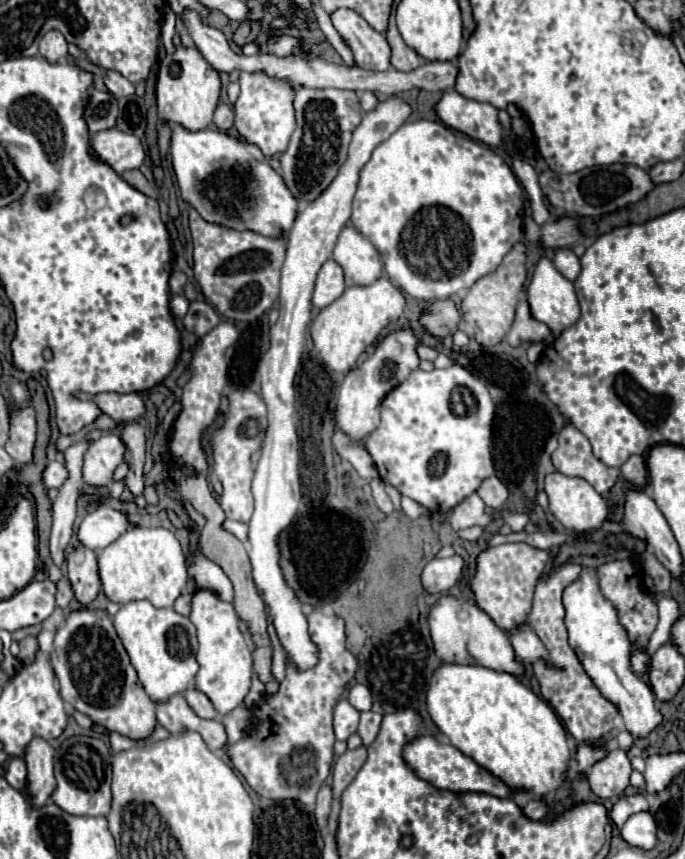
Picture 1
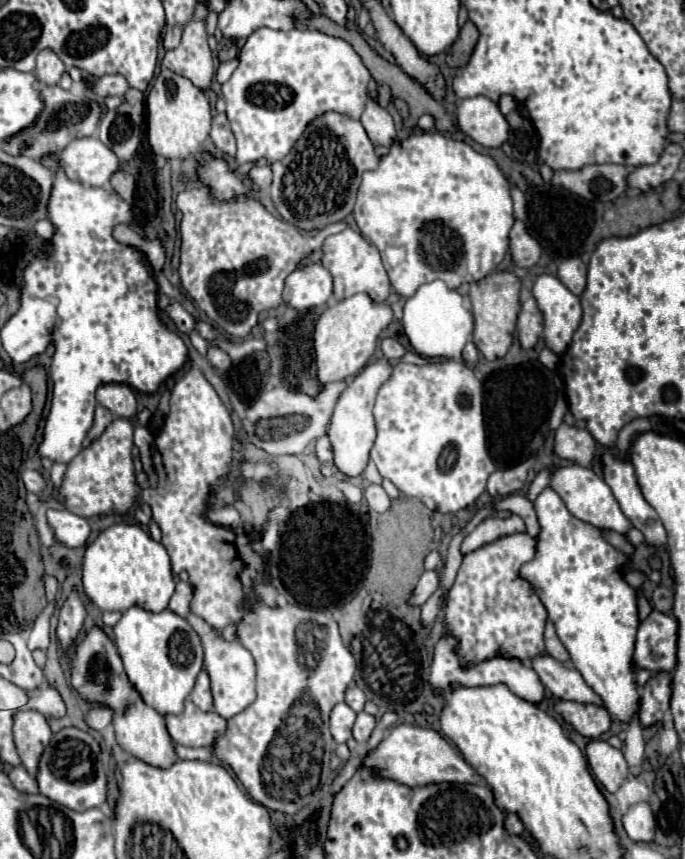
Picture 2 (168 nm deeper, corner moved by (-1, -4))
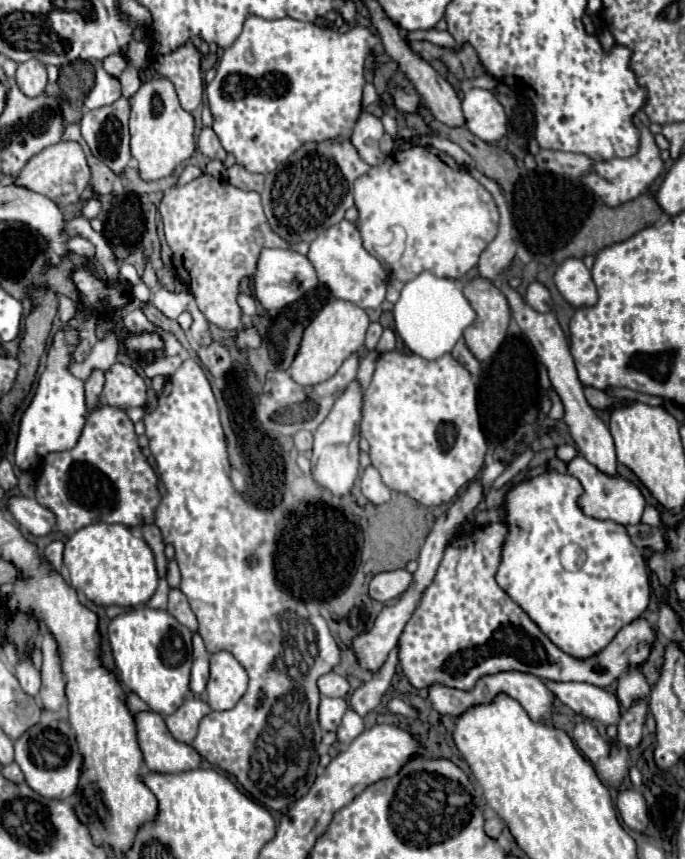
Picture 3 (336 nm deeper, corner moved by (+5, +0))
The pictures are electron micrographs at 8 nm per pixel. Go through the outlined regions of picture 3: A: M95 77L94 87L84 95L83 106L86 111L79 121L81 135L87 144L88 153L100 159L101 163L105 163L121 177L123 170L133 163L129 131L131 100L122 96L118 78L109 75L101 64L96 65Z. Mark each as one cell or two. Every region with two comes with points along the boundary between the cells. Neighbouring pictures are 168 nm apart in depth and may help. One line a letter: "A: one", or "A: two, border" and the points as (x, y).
A: two, border (121, 96), (109, 104), (86, 110)

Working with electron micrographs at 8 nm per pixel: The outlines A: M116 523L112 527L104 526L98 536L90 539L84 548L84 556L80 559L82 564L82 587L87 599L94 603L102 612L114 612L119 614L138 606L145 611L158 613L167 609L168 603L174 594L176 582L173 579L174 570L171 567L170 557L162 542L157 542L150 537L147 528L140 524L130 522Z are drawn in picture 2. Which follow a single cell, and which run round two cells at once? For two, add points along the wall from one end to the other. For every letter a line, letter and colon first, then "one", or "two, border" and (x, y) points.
A: one

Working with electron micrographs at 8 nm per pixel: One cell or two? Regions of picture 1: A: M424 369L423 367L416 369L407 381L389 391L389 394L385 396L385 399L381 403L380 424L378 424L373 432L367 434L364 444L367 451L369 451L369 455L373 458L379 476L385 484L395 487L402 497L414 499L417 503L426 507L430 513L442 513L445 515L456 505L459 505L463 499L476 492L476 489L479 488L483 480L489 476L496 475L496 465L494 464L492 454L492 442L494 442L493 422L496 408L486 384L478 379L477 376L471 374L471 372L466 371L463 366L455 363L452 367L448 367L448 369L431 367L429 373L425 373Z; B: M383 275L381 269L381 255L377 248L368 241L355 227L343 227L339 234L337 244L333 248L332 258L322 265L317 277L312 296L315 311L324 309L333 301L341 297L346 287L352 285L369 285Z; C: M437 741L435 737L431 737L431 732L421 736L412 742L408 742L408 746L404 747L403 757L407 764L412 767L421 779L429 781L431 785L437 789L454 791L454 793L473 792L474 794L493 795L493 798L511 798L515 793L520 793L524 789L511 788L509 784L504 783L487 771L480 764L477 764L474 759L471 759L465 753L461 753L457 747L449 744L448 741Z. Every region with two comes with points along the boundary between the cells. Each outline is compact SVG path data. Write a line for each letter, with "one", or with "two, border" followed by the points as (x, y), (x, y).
A: one
B: two, border (331, 258), (342, 269), (346, 286)
C: one

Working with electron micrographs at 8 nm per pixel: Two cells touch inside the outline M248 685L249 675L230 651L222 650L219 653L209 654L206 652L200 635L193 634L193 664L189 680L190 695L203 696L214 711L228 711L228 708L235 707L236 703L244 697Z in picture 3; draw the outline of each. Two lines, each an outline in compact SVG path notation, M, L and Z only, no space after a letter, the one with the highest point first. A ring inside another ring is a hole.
M193 634L193 664L189 680L190 695L204 696L209 679L210 657L211 654L206 652L203 639L199 634Z
M230 651L211 654L204 699L214 711L228 711L248 690L249 675Z

